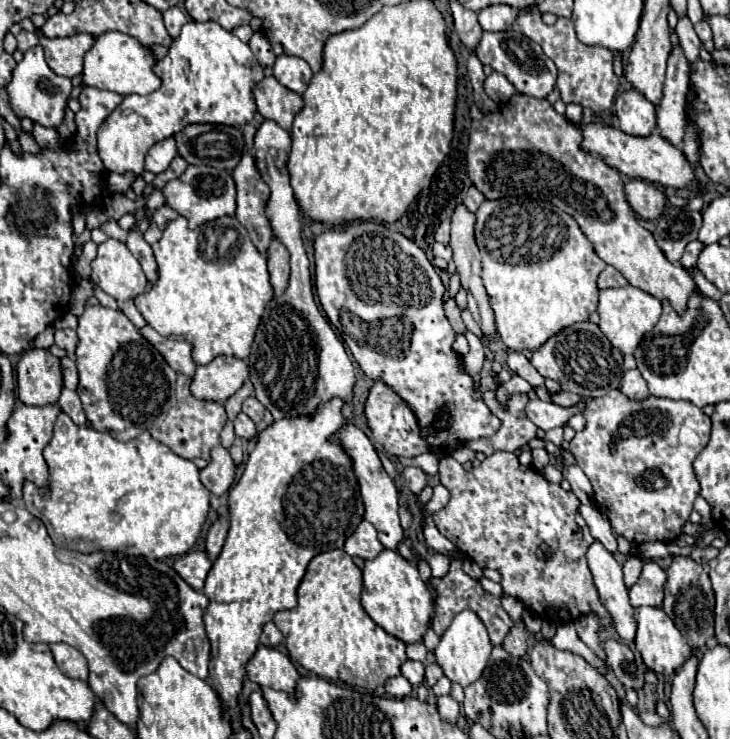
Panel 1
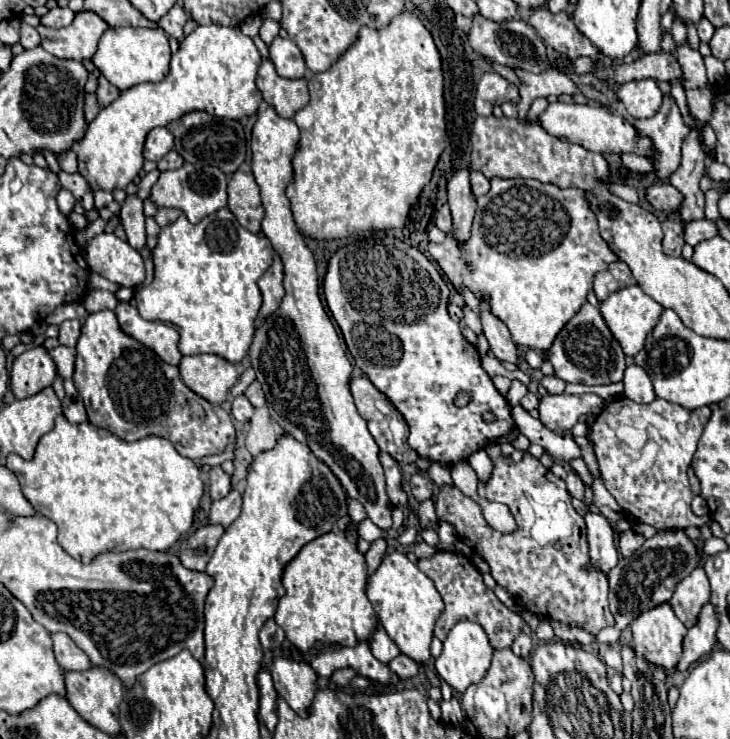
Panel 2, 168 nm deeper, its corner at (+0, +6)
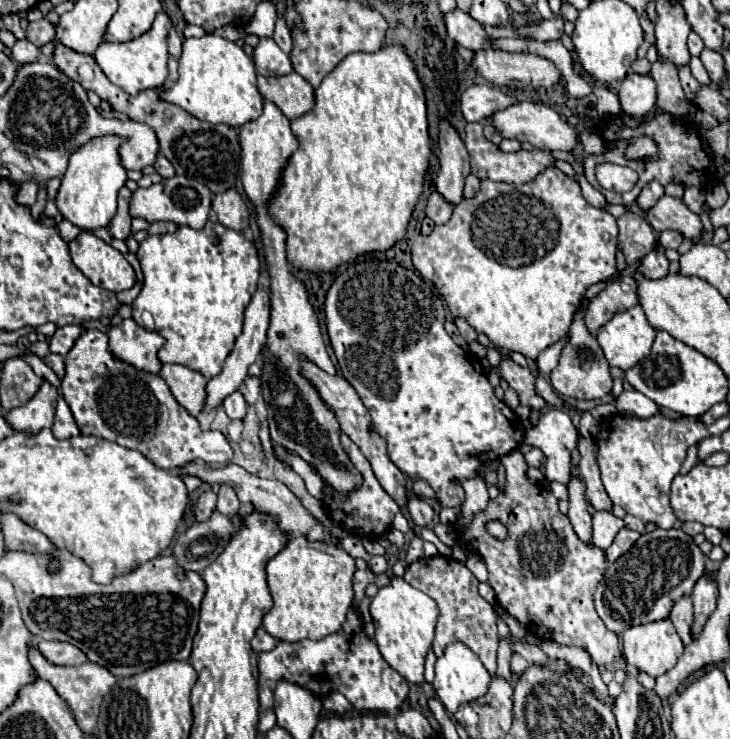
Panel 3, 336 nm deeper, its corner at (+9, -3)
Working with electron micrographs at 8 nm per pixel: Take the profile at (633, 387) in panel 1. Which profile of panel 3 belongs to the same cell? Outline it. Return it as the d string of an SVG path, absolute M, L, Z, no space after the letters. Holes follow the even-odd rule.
M623 390L621 396L615 400L615 406L617 406L619 414L637 416L637 418L653 416L659 410L653 400L649 400L647 396L643 396L637 390Z

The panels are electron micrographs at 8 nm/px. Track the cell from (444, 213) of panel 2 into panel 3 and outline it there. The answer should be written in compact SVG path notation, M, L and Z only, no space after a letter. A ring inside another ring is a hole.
M433 192L429 196L429 202L427 202L427 208L425 208L425 214L435 222L435 224L447 224L447 220L451 218L451 204L447 204L437 192Z

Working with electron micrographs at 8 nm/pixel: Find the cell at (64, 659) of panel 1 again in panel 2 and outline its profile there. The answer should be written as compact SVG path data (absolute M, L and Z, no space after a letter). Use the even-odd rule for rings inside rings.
M54 633L54 655L62 669L66 671L86 671L92 667L88 655L66 635L66 633Z

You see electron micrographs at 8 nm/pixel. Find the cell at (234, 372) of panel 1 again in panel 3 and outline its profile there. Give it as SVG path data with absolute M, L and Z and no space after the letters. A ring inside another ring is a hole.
M163 364L159 376L171 388L175 400L193 416L199 416L207 398L207 378L181 364Z

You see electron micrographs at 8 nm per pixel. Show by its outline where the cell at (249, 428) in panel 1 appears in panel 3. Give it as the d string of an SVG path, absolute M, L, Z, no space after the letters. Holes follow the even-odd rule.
M233 392L223 400L223 408L231 420L243 420L247 414L247 402L239 392Z

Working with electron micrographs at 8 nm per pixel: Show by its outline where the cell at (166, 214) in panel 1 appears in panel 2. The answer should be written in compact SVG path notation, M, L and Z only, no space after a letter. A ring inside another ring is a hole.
M158 209L158 215L156 215L154 219L156 219L156 223L158 223L160 227L164 227L164 225L176 221L180 215L182 215L182 213L180 213L178 209Z

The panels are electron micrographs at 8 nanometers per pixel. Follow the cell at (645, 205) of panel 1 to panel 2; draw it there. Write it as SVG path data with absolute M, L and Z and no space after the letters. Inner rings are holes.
M656 183L656 185L652 185L648 189L646 197L648 197L648 203L654 209L666 211L666 213L678 211L680 205L682 205L682 201L684 201L682 193L674 185L670 185L670 183Z

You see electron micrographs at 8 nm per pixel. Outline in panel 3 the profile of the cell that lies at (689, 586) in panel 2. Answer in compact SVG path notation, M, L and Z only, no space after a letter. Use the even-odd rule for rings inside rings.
M683 596L681 600L677 600L671 608L671 616L669 620L673 622L677 634L681 636L683 644L689 644L691 642L691 634L689 634L689 628L691 628L691 620L693 620L693 606L691 606L691 596Z

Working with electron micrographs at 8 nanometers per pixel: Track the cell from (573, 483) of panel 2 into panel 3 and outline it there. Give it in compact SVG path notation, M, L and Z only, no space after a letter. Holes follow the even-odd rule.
M551 408L541 414L537 426L525 430L523 444L543 450L547 464L547 480L569 484L571 480L571 452L577 446L577 432L573 428L571 416L563 408Z

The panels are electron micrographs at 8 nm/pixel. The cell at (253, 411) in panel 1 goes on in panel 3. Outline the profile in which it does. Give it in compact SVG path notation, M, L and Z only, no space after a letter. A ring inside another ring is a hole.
M245 378L243 384L239 386L239 392L243 394L247 404L255 404L259 398L259 378Z

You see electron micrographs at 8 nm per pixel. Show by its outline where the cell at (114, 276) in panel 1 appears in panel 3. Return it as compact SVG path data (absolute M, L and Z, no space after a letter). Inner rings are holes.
M89 232L69 242L69 252L73 264L99 288L121 292L135 284L135 270L125 256Z

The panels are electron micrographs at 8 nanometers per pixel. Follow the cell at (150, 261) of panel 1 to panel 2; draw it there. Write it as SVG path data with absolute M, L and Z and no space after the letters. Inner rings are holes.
M128 195L120 207L120 221L124 225L128 243L134 249L142 249L146 245L146 231L144 231L144 213L142 213L142 199L138 195Z

